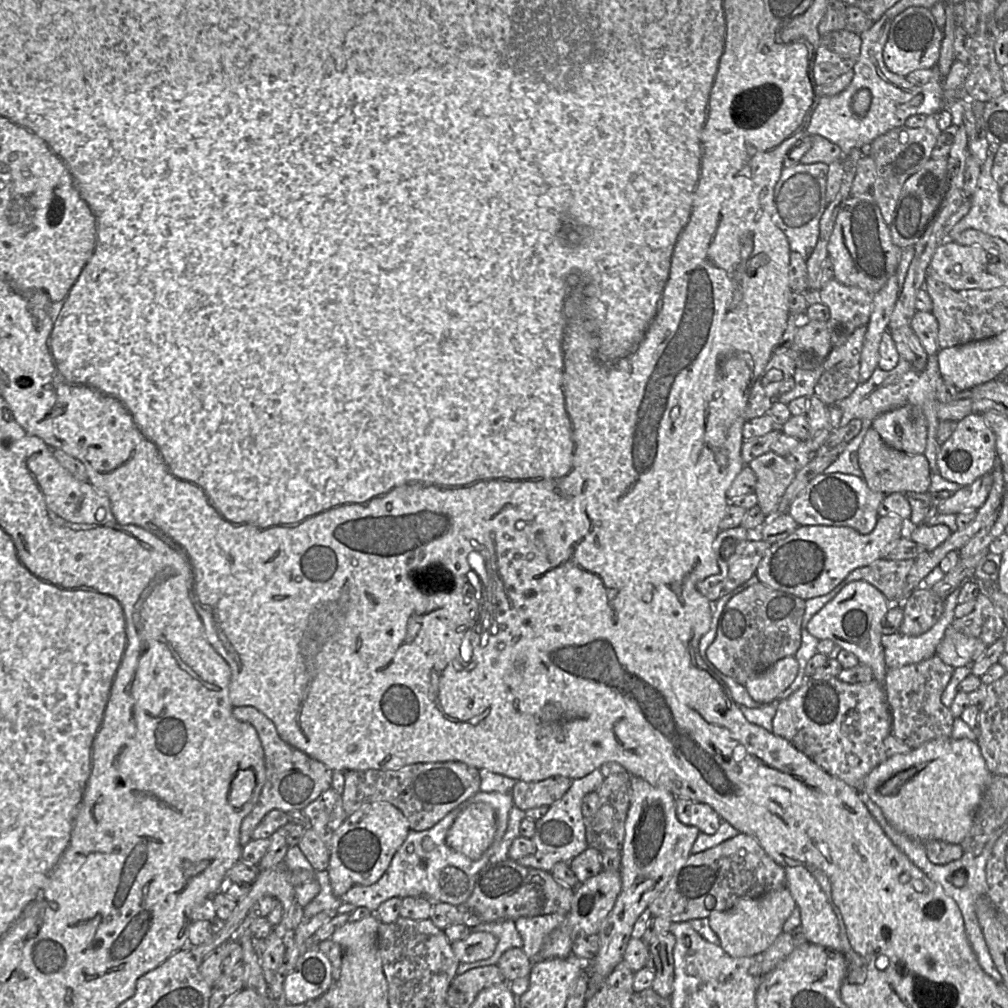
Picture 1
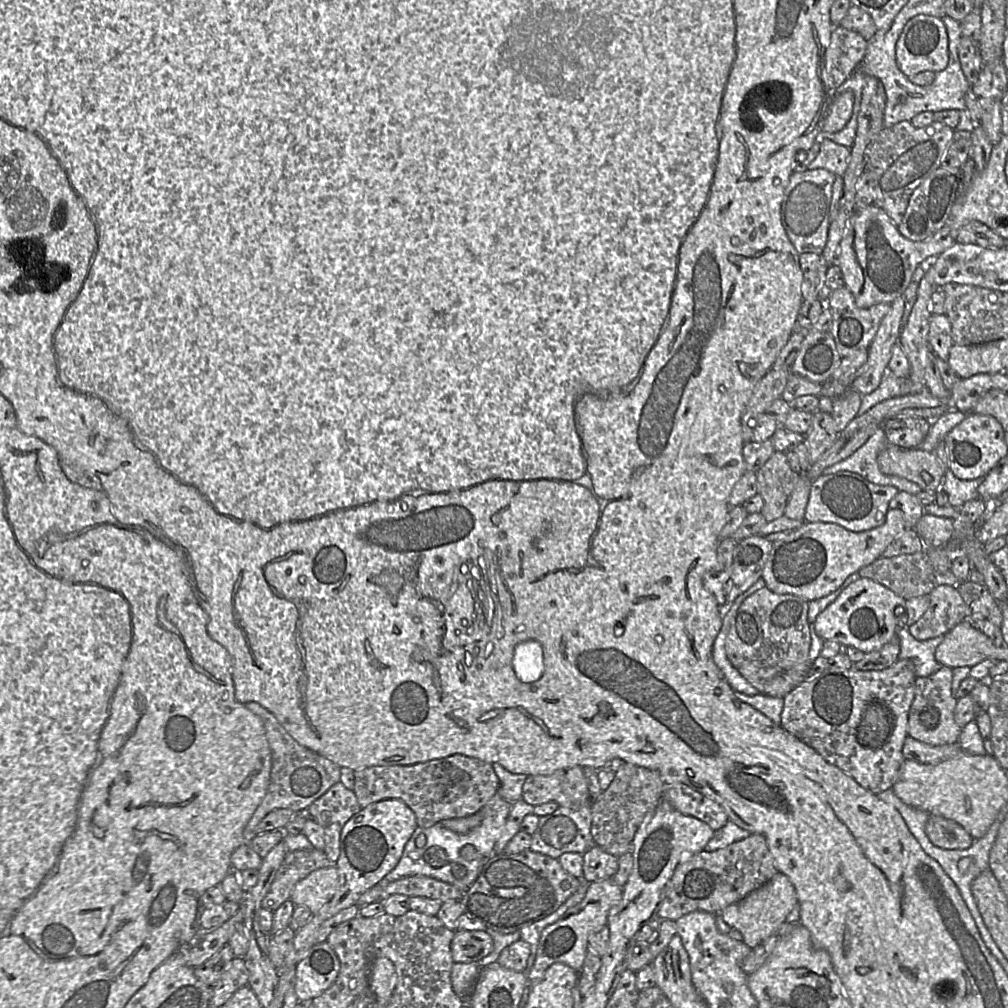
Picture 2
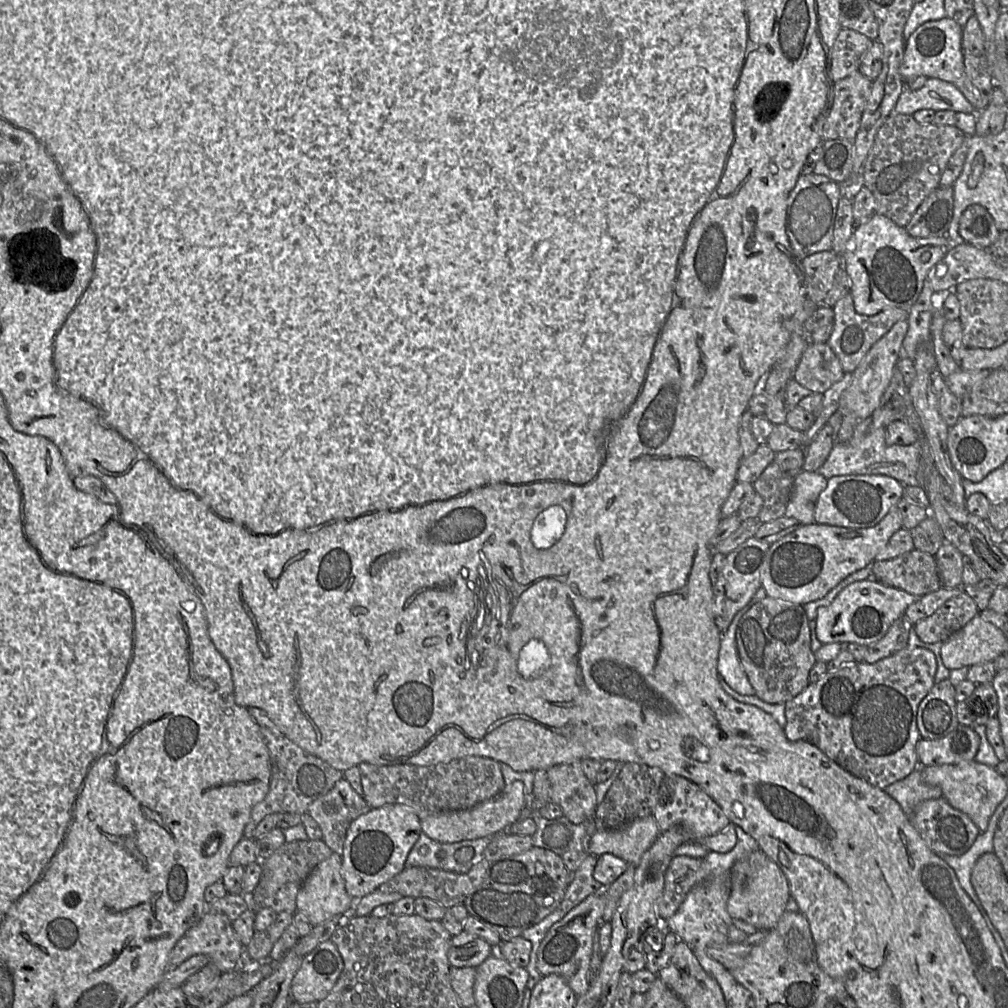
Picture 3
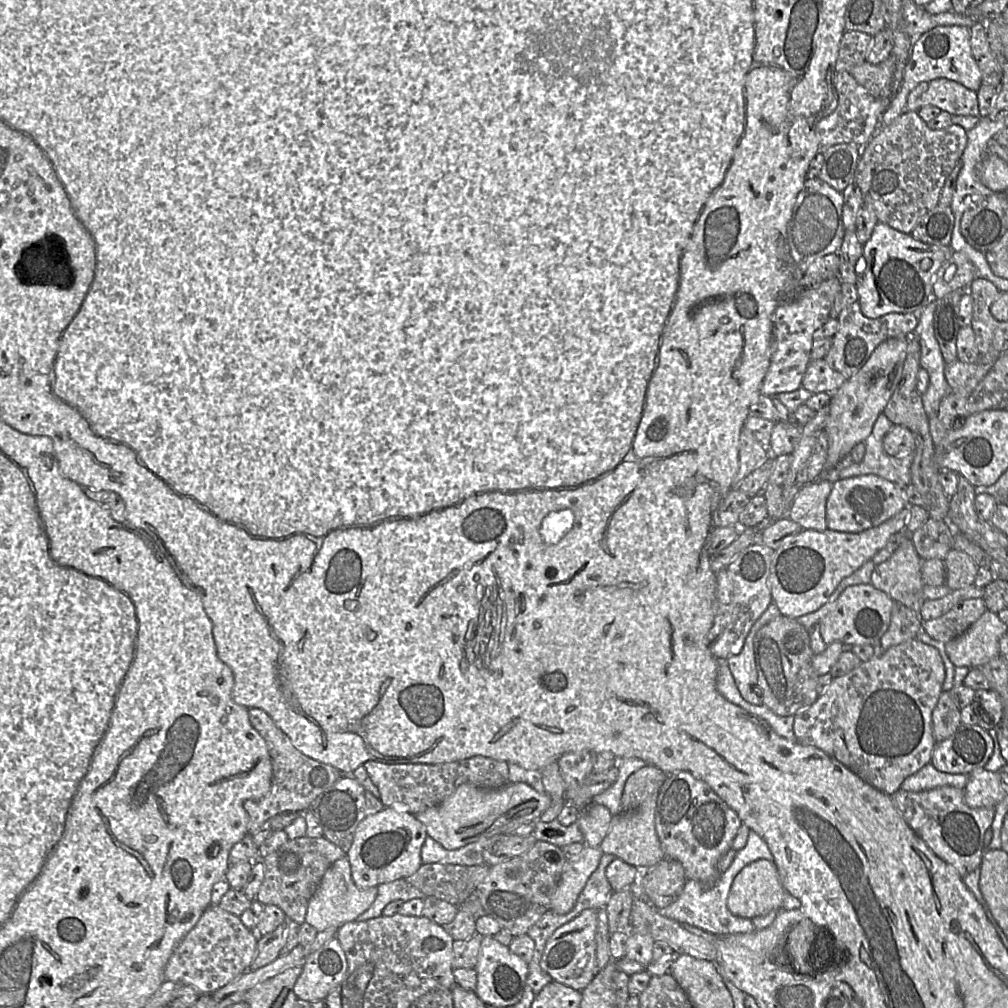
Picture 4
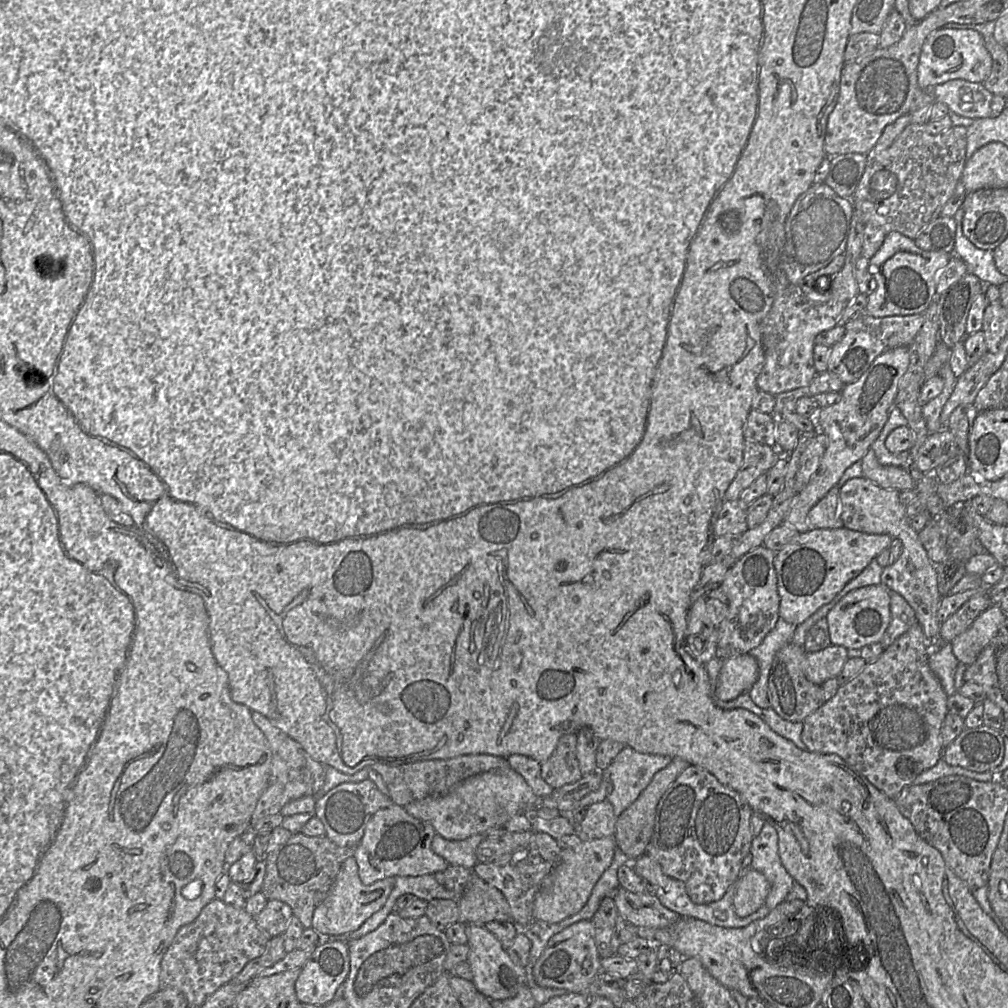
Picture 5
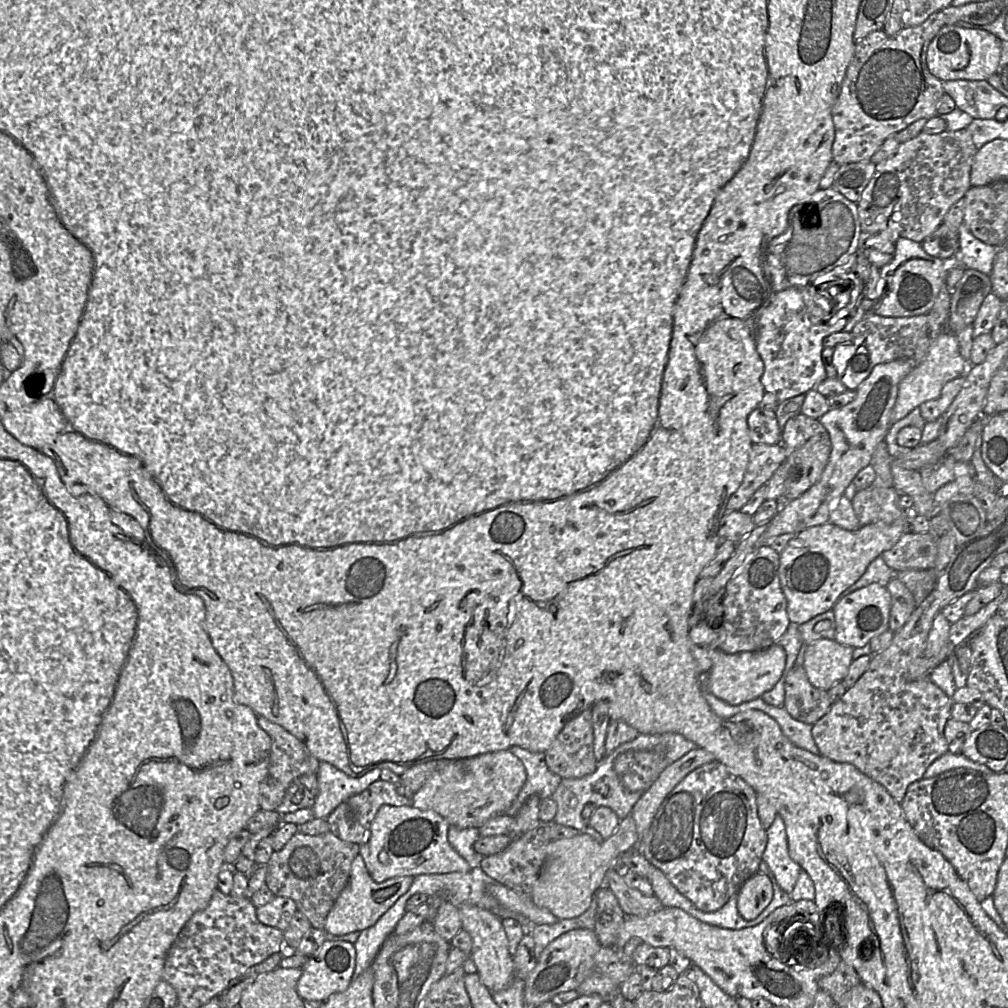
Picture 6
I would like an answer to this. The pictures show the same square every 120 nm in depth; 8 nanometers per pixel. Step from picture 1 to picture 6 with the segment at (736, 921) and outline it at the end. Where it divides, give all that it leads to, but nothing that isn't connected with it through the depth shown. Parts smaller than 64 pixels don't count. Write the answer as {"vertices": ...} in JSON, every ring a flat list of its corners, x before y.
{"vertices":[[760,870,748,878,737,892,737,909,746,920,757,918,774,895,769,870]]}

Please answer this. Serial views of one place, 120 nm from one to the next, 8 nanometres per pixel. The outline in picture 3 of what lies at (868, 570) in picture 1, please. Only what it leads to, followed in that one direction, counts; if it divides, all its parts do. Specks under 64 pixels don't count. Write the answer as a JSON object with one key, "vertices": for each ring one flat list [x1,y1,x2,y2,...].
{"vertices":[[917,549,890,560,875,560,871,575,882,584,919,597,941,588,935,557]]}

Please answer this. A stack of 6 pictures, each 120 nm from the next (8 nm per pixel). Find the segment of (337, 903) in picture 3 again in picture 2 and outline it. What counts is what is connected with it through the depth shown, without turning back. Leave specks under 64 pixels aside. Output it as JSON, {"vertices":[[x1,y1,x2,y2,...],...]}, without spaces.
{"vertices":[[336,866,315,870,296,883,289,900,295,906,308,907,315,914,333,898,338,883]]}

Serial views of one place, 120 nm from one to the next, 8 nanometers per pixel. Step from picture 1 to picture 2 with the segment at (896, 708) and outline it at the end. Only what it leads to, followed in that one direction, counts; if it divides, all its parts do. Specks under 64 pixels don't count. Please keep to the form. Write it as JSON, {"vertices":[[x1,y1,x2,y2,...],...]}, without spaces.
{"vertices":[[942,666,937,672,915,680,915,696,909,709,908,735,932,746,957,743,962,728,955,722,957,698,952,694,953,669]]}

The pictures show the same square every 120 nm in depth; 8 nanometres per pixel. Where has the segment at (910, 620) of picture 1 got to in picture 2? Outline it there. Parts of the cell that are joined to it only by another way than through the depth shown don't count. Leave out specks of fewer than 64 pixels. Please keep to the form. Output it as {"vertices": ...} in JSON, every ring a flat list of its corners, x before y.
{"vertices":[[940,584,929,593,930,604,922,617,908,627,917,640,945,636,967,616,971,609,961,597,957,586]]}

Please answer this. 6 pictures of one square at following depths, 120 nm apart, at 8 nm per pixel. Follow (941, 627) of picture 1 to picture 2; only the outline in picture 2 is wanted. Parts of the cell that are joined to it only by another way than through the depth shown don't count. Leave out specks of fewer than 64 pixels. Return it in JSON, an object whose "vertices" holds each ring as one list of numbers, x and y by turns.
{"vertices":[[908,628,897,629,896,635,900,640,898,659,912,660,917,677,930,676,942,667,935,658,935,651,944,636,928,640,917,640,910,634]]}

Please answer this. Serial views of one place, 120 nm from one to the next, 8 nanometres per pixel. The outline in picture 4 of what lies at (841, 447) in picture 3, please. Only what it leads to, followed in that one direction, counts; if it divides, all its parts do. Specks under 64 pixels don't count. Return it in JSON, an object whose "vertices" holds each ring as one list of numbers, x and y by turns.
{"vertices":[[883,413,880,414,875,421,871,434,864,440,866,452,863,460,845,468,824,469,820,477,834,483,848,477,872,474,903,488,912,484,911,465,914,452,891,456,883,449,884,436,893,426,894,424]]}

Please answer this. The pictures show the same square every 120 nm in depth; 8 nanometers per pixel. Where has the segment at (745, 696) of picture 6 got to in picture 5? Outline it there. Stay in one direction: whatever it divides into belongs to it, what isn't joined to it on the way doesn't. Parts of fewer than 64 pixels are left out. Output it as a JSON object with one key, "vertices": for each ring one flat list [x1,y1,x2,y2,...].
{"vertices":[[750,653,735,655,724,659,714,687,715,696,722,701,730,701,743,693,749,693,759,677,759,666,756,658]]}

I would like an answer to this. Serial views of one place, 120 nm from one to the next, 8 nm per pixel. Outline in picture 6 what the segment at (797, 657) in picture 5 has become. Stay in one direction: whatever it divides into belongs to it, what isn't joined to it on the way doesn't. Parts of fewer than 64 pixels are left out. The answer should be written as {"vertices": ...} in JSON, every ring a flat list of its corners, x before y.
{"vertices":[[803,666,794,667,785,676,783,707,796,720,814,725,830,709,833,701,828,692,814,687]]}

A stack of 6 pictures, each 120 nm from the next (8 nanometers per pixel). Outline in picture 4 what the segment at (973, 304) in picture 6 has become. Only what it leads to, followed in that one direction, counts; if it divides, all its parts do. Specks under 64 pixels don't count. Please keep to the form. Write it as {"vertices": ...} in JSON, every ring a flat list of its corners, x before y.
{"vertices":[[958,289,941,299,936,298,934,335,940,346,945,364,957,360,956,340,961,328,958,322,959,303,966,292,968,289]]}

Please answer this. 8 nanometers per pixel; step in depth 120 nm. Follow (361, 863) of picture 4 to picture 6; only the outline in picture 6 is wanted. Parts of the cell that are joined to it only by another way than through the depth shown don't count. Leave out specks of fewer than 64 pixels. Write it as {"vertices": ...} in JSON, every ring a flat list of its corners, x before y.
{"vertices":[[382,805,373,819,365,841,360,844,359,854,363,857,372,879,377,883,400,876,467,872,471,866,449,843,449,828,447,820,433,810,420,810,412,805]]}

